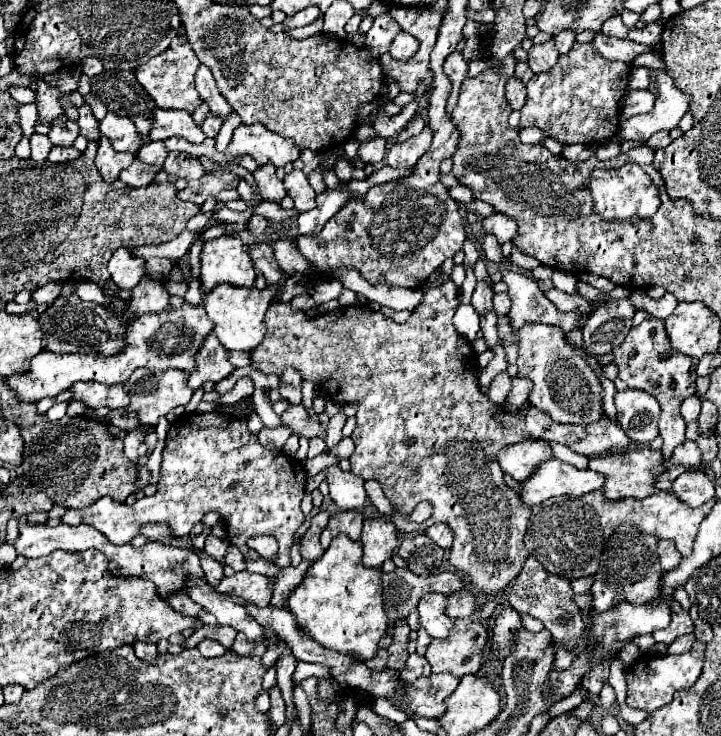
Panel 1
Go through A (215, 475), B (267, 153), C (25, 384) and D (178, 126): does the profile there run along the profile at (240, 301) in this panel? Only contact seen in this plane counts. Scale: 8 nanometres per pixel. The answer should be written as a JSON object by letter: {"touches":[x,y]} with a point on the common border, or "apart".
{"A":"apart","B":"apart","C":{"touches":[208,316]},"D":"apart"}

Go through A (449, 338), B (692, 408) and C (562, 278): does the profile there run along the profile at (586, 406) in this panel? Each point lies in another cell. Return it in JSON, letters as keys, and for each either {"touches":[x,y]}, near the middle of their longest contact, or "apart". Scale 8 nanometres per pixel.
{"A":{"touches":[561,422]},"B":"apart","C":"apart"}

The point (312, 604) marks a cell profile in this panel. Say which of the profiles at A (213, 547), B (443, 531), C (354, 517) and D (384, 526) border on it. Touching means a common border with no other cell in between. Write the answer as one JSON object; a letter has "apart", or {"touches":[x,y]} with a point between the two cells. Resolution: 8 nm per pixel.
{"A":"apart","B":"apart","C":{"touches":[346,536]},"D":{"touches":[362,558]}}

